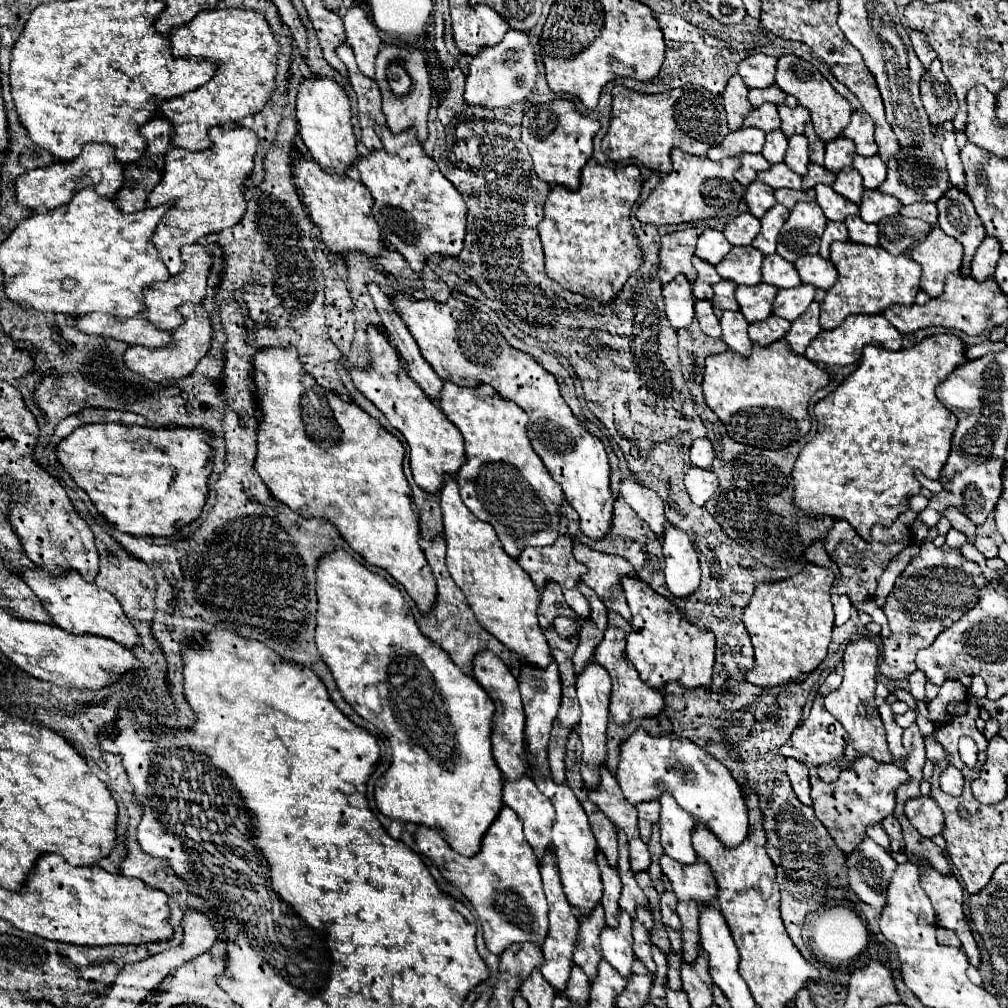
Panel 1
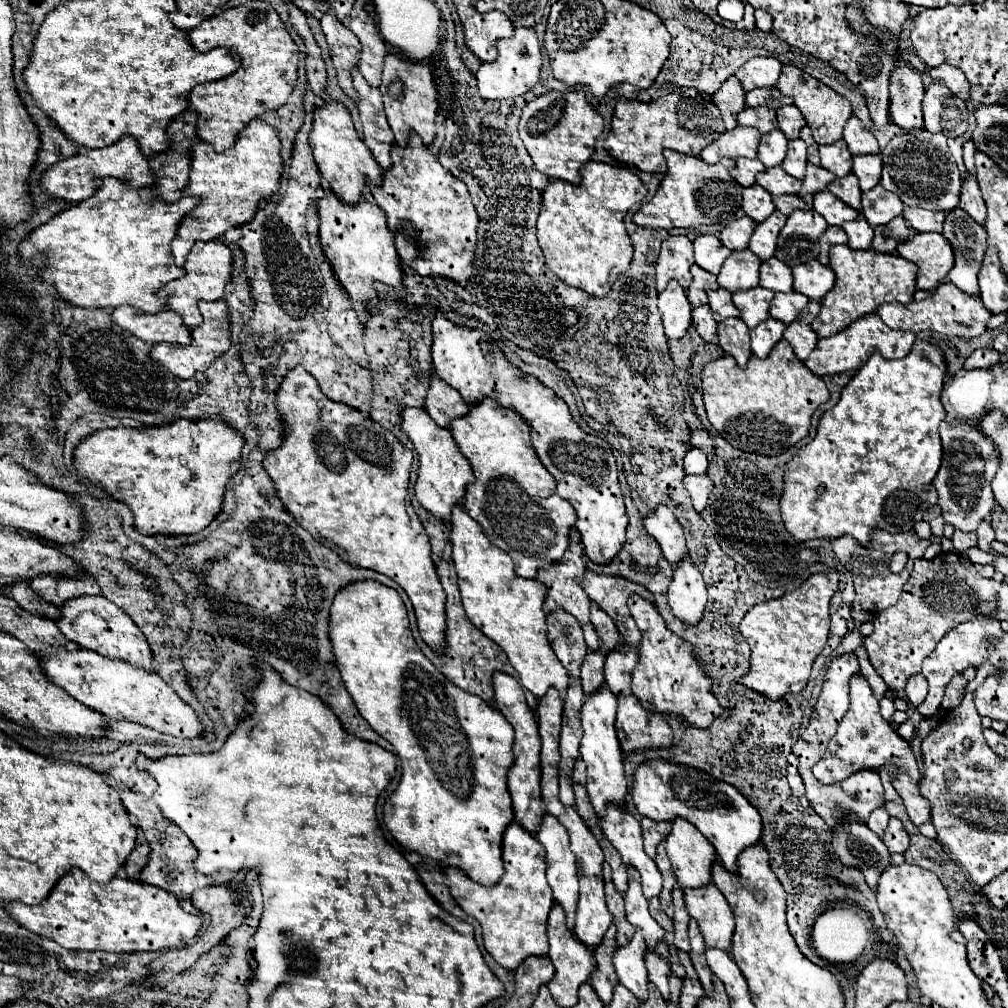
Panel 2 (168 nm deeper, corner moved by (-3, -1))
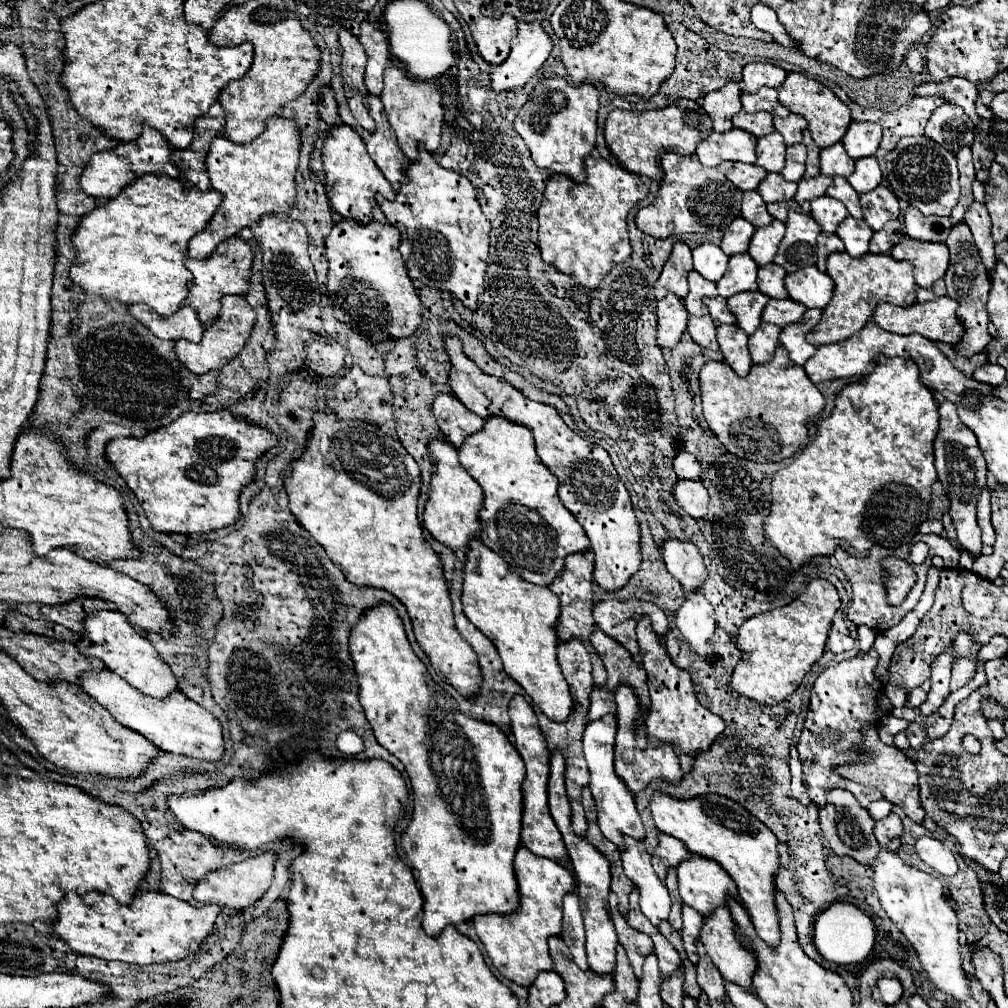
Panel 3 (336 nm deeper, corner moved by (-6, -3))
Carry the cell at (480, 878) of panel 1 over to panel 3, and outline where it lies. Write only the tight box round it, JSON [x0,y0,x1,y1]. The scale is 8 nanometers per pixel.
[474,848,574,986]

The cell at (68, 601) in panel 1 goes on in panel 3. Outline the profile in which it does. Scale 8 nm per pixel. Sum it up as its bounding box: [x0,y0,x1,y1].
[76,610,178,700]

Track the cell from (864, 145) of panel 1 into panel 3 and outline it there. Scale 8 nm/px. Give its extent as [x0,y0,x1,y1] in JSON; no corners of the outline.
[842,122,882,160]

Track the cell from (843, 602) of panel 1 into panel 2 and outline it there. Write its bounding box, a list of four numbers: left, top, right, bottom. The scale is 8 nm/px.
[831,608,847,636]

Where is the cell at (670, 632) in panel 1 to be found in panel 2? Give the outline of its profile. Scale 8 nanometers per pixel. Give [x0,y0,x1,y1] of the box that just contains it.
[629,594,723,728]

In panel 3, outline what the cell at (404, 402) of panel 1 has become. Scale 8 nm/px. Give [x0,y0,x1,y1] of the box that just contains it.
[424,440,482,552]

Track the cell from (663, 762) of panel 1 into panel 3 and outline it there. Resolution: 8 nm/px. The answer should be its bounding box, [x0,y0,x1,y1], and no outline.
[650,792,780,948]

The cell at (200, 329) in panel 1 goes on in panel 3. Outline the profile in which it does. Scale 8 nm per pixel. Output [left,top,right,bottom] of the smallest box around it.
[176,296,256,374]

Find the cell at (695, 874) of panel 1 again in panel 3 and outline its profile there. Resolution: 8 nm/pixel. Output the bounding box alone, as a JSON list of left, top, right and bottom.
[700,908,756,992]

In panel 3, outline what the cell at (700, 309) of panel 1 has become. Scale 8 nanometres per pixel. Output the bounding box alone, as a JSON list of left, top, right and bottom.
[688,316,718,350]

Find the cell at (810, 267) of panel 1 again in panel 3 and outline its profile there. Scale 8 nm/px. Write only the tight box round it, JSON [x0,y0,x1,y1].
[784,266,834,308]

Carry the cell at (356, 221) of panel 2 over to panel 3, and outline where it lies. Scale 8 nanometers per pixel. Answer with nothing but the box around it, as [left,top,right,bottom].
[326,220,422,342]

